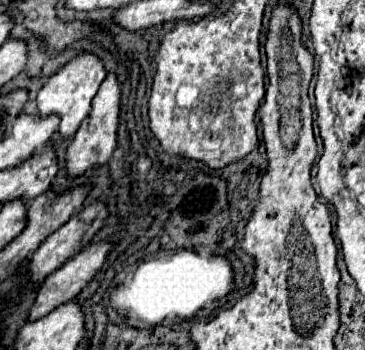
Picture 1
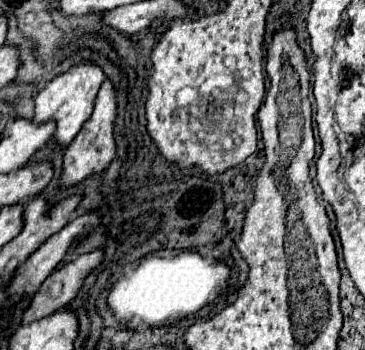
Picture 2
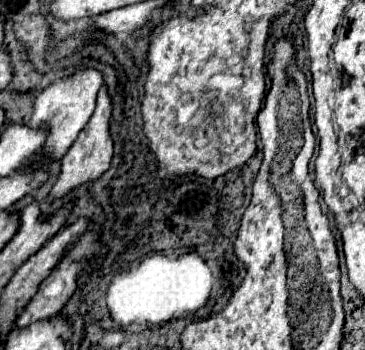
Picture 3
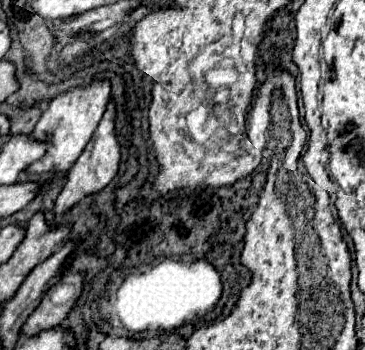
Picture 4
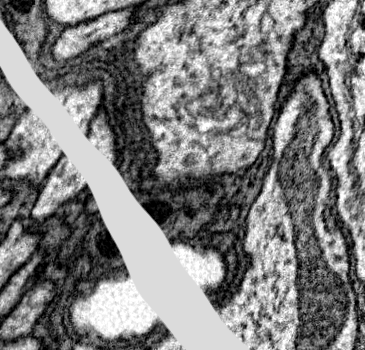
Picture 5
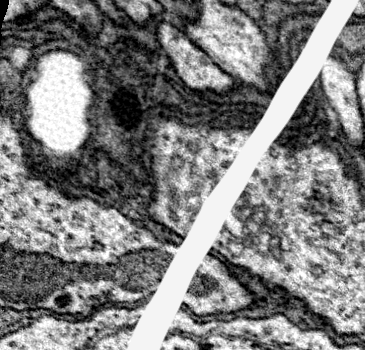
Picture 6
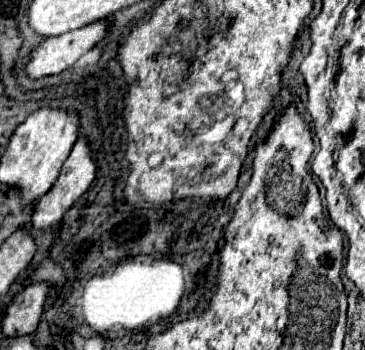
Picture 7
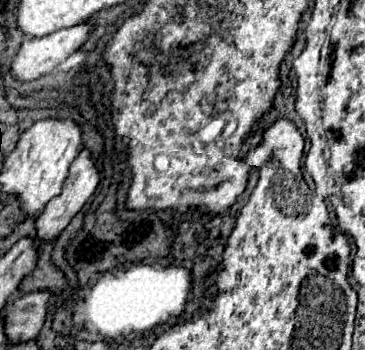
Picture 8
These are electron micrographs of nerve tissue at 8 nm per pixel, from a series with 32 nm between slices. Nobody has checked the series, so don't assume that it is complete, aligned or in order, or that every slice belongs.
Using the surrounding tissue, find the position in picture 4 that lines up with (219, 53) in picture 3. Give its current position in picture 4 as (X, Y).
(209, 48)

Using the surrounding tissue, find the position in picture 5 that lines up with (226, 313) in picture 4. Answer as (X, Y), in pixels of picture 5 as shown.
(232, 297)

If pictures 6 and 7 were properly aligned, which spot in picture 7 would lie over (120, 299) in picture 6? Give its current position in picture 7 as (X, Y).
(319, 202)

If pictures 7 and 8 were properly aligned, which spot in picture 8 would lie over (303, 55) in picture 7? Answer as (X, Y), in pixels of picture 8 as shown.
(295, 52)

